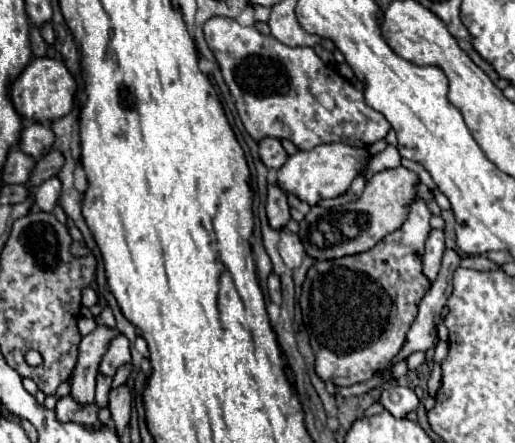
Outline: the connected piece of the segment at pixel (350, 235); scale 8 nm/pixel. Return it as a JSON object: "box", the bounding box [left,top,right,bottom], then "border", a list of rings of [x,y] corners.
{"box":[298,165,418,259],"border":[[[400,165],[396,169],[386,169],[376,173],[368,181],[362,197],[354,203],[342,205],[338,209],[322,209],[314,205],[310,213],[300,221],[300,231],[298,231],[306,253],[314,259],[338,259],[372,249],[388,233],[394,233],[398,227],[402,227],[410,203],[418,199],[416,183],[418,183],[418,175]]]}

